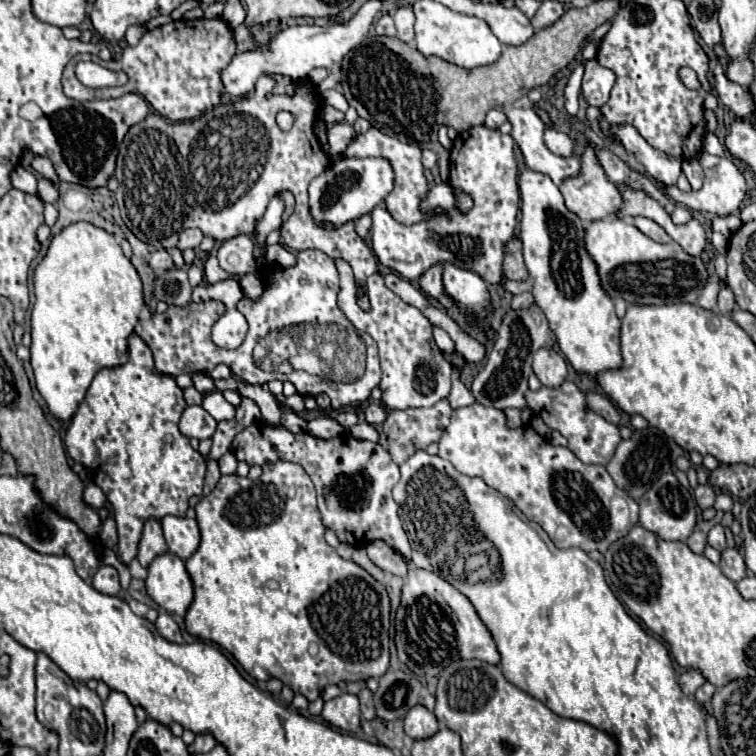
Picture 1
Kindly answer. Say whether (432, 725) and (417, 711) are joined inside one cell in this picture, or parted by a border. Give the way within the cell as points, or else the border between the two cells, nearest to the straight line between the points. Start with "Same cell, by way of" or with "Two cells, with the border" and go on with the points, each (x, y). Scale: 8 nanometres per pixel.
Same cell, by way of (426, 716)

